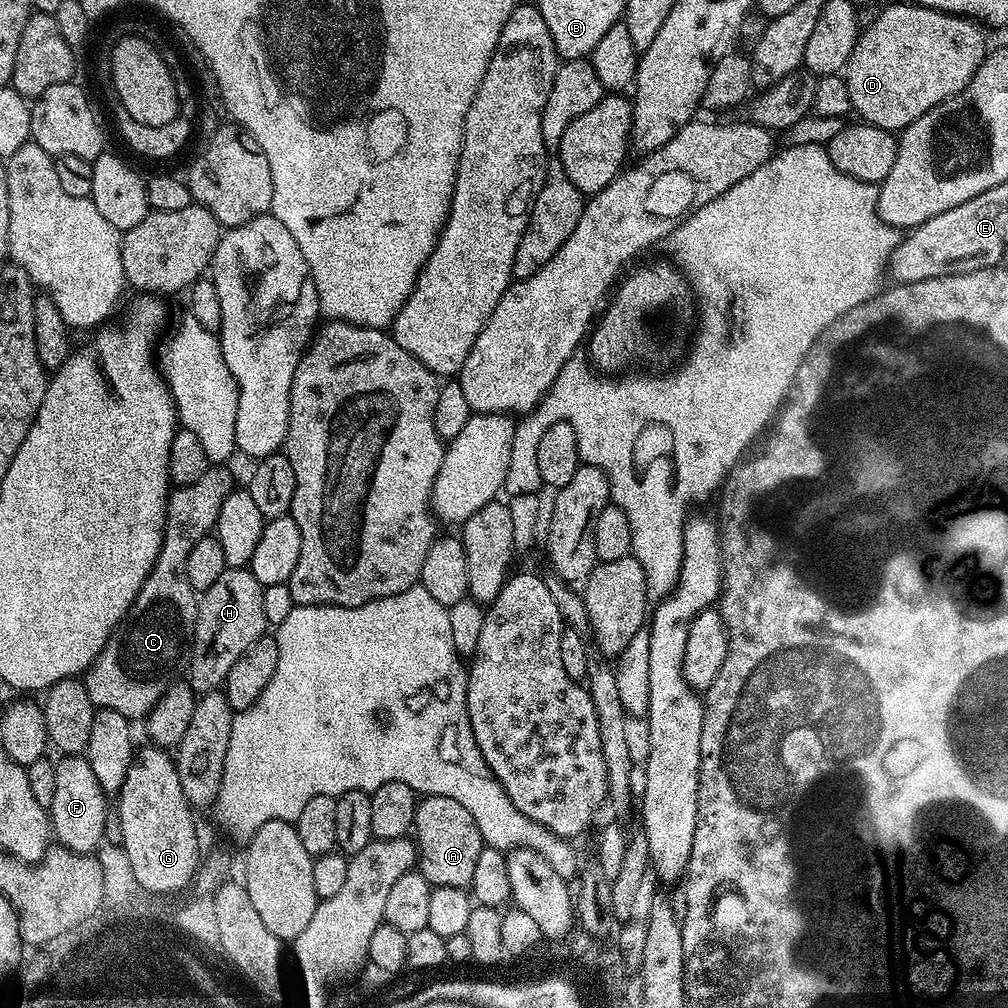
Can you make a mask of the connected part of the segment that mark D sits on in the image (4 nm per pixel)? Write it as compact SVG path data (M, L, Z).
M919 2L881 7L878 19L857 36L854 50L850 50L848 64L842 73L846 90L850 90L852 112L860 115L857 117L863 123L896 134L910 126L910 122L922 118L926 110L958 94L958 90L968 85L986 55L984 32L979 26L975 19L923 8Z

